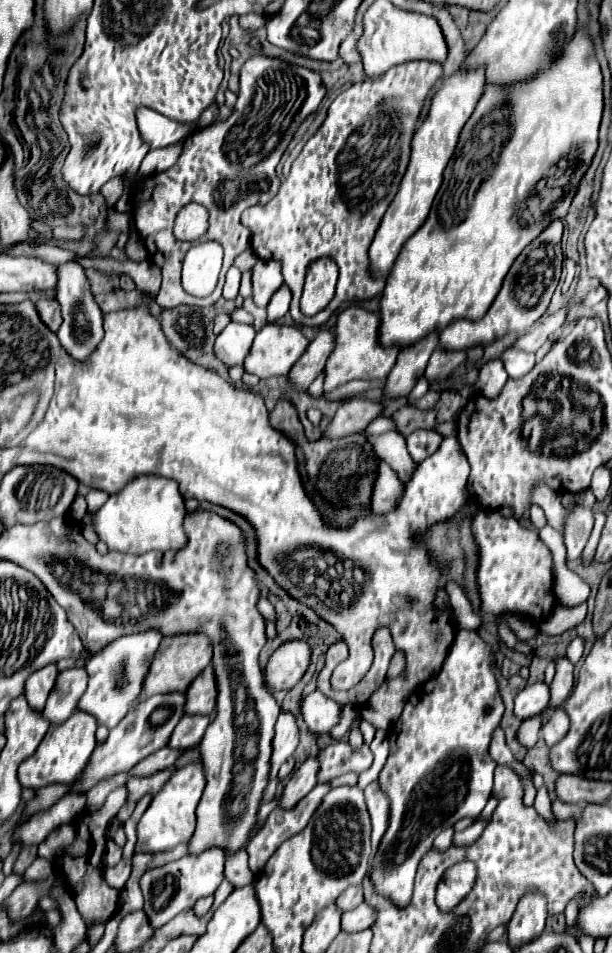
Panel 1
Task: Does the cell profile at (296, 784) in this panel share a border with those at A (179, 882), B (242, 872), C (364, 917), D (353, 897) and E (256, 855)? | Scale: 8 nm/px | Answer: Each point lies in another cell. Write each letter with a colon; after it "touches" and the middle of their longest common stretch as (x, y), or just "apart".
A: apart
B: apart
C: apart
D: apart
E: touches (299, 800)

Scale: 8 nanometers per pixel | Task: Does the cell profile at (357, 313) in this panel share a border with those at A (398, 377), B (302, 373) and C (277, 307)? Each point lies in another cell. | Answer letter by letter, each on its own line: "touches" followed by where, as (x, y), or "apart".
A: touches (393, 364)
B: touches (330, 351)
C: apart

